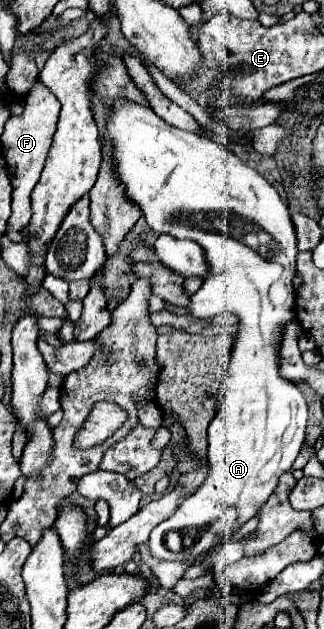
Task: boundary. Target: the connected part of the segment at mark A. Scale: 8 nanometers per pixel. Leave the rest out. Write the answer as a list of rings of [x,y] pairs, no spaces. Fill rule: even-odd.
[[[117,99],[113,109],[111,109],[111,115],[107,119],[107,137],[111,139],[113,143],[113,161],[115,161],[115,169],[117,169],[117,175],[121,179],[121,183],[125,185],[127,189],[127,195],[139,203],[143,215],[145,215],[145,221],[149,223],[149,227],[155,231],[155,233],[169,233],[177,239],[193,239],[195,243],[201,245],[201,249],[205,251],[205,259],[207,259],[207,265],[209,265],[209,271],[203,279],[203,285],[197,293],[191,295],[191,303],[187,305],[189,311],[199,317],[199,319],[206,319],[206,316],[210,316],[210,309],[219,309],[219,313],[229,313],[229,315],[235,315],[239,321],[237,321],[237,335],[235,335],[235,343],[233,343],[233,349],[229,353],[229,361],[225,365],[225,393],[219,401],[219,407],[217,407],[217,415],[213,417],[211,425],[209,425],[209,475],[207,479],[203,481],[203,485],[181,505],[181,509],[177,509],[171,519],[159,523],[153,531],[151,531],[151,537],[149,537],[149,547],[151,547],[151,553],[153,557],[157,559],[163,559],[163,561],[187,561],[187,563],[193,563],[199,555],[211,551],[219,541],[227,539],[231,533],[235,533],[245,521],[249,521],[257,509],[265,503],[265,499],[273,493],[273,489],[277,487],[277,479],[287,473],[305,441],[305,429],[307,429],[307,401],[305,401],[305,395],[301,393],[301,389],[283,379],[281,377],[281,357],[279,357],[279,349],[281,349],[281,341],[283,341],[283,329],[285,325],[289,323],[297,323],[295,319],[295,293],[293,293],[293,277],[295,277],[295,257],[297,257],[297,231],[295,231],[295,225],[291,221],[291,213],[289,213],[289,207],[281,201],[279,193],[275,191],[275,187],[271,187],[251,165],[247,165],[241,157],[237,157],[231,149],[219,145],[217,141],[213,139],[207,139],[207,137],[201,137],[201,135],[195,135],[195,133],[187,133],[187,131],[181,131],[169,123],[165,123],[161,117],[157,117],[153,113],[153,109],[149,107],[143,107],[143,105],[137,105],[137,103],[131,103],[127,99]],[[169,531],[177,531],[183,539],[183,549],[179,553],[173,553],[167,549],[165,545],[165,535]]]

